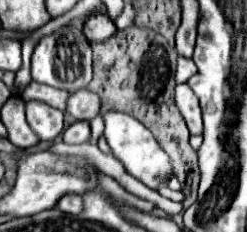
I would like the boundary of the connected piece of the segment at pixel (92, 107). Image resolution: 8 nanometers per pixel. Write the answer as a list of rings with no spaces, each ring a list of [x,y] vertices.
[[[88,89],[76,91],[76,93],[72,93],[70,99],[68,99],[68,109],[66,109],[66,113],[74,115],[76,119],[90,121],[94,115],[100,113],[100,99],[98,99],[98,95],[94,95],[94,93],[88,91]]]

